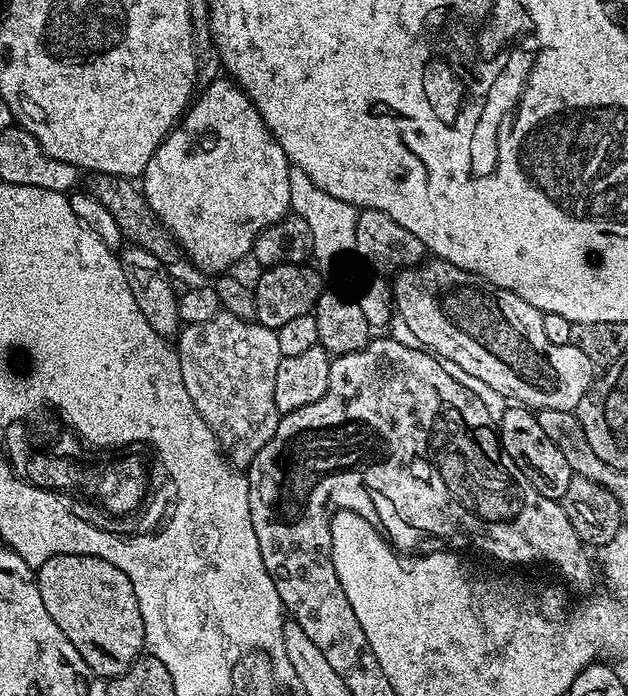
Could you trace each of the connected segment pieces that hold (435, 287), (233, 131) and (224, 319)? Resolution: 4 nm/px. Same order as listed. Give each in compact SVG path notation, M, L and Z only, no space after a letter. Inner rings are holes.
M435 258L395 273L391 289L395 311L410 326L410 334L419 347L435 354L441 361L454 362L471 377L486 382L491 389L498 390L517 405L533 410L545 408L570 412L582 402L586 390L592 385L594 365L590 358L573 344L554 346L554 342L549 342L542 326L544 313L530 306L530 302L522 302L518 294L510 294L510 290L502 290L489 280Z
M231 78L216 79L209 85L204 86L200 93L189 103L187 112L180 117L176 127L164 137L164 141L160 143L158 150L154 150L142 177L142 191L150 210L154 210L154 214L160 220L162 226L177 241L181 253L192 259L193 266L201 268L204 272L212 272L211 274L224 274L235 269L232 267L243 256L247 257L251 253L256 236L262 234L262 230L266 230L274 222L282 219L283 216L289 215L290 182L288 181L288 170L290 165L282 146L278 146L278 142L270 134L266 122L262 122L262 114L258 114L254 102L250 102L248 93L242 91L235 80Z
M221 310L210 322L184 324L174 347L180 363L180 377L182 382L186 382L186 394L190 394L190 402L194 402L206 426L210 426L220 441L229 464L240 470L247 469L258 450L262 450L262 446L274 438L282 415L274 406L274 377L278 374L281 357L275 331L255 322L234 318Z

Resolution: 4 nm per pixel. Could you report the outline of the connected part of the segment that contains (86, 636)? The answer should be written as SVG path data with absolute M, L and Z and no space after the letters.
M58 554L54 558L46 558L46 562L35 569L35 573L38 594L42 594L42 606L46 606L46 614L50 614L50 618L54 618L54 626L58 626L58 630L70 638L74 650L78 650L91 675L101 678L121 676L145 651L142 610L138 610L138 598L134 598L134 586L130 578L126 578L118 566L110 566L110 562L93 556Z

